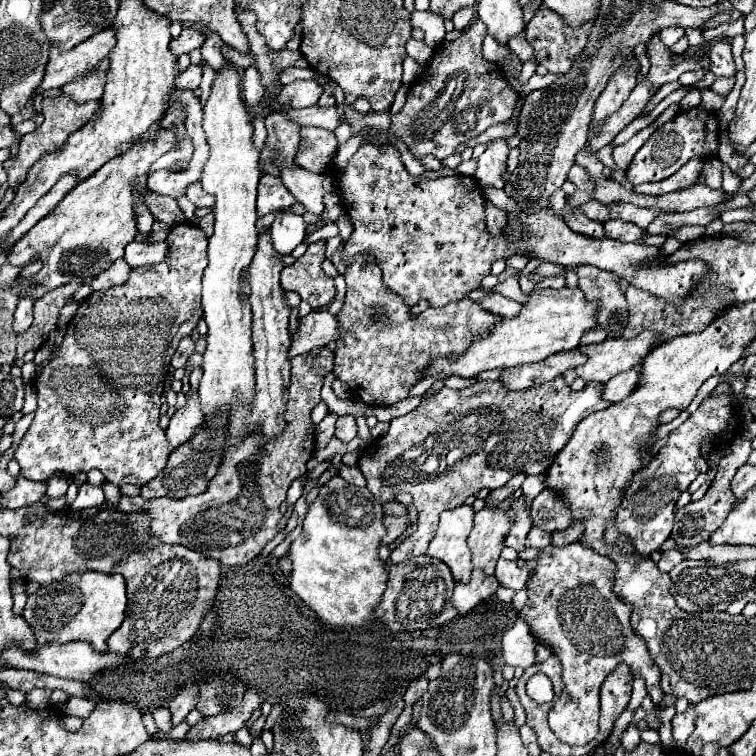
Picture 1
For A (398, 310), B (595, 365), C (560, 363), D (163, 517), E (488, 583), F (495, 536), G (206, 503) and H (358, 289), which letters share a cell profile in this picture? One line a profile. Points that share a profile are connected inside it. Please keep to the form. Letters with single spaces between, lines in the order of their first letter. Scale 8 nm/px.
A H
B
C
D G
E
F

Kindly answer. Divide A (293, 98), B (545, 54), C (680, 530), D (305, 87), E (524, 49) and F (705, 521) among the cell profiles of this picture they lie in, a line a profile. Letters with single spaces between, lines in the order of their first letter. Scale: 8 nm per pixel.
A D
B
C F
E

